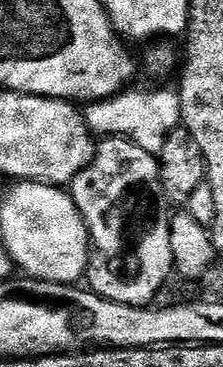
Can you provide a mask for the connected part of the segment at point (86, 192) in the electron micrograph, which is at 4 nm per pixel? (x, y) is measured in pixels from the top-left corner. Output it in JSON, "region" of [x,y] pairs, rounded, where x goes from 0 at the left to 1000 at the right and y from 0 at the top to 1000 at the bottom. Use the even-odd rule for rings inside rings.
{"region":[[[475,373],[453,381],[422,403],[417,439],[354,471],[341,485],[305,504],[305,526],[332,540],[332,556],[359,569],[368,597],[386,608],[386,621],[404,629],[404,722],[395,730],[399,790],[426,793],[453,815],[484,820],[520,820],[556,831],[592,831],[596,837],[664,837],[695,823],[691,815],[726,793],[726,779],[762,760],[762,747],[785,747],[780,692],[771,689],[771,646],[762,643],[762,602],[771,594],[771,572],[744,550],[753,534],[744,510],[726,499],[717,482],[717,460],[709,458],[709,436],[695,425],[668,422],[646,406],[628,406],[628,395],[583,387],[574,379],[543,373]]]}

